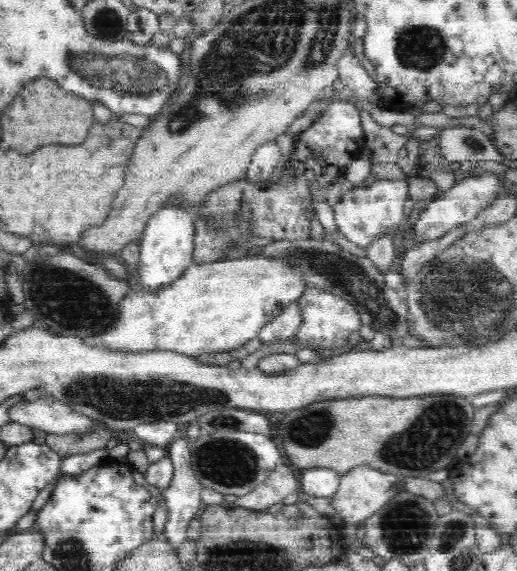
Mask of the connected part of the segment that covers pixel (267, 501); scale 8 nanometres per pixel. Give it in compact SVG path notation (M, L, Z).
M281 463L271 470L266 482L258 484L245 495L238 496L235 505L253 511L264 511L283 501L288 494L296 494L299 489L299 478L296 480L292 470Z

